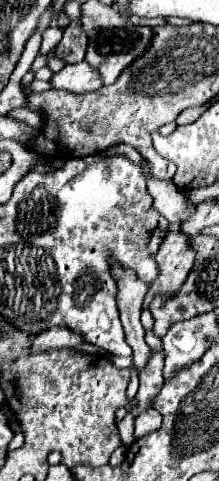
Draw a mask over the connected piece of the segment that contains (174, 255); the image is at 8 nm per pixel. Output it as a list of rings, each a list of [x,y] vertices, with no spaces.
[[[181,231],[166,235],[156,253],[156,265],[158,277],[150,283],[150,291],[144,297],[144,307],[148,307],[158,293],[174,293],[176,285],[188,277],[194,265],[194,249],[190,239]]]

